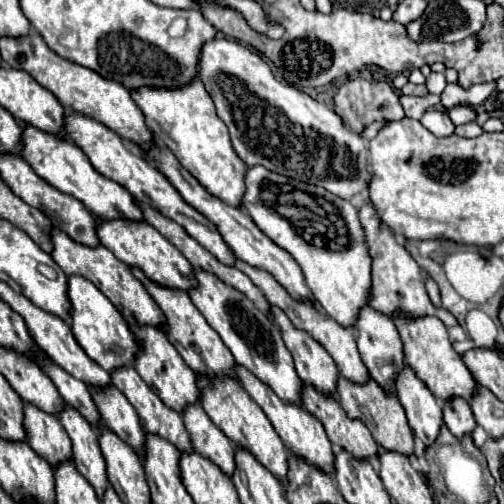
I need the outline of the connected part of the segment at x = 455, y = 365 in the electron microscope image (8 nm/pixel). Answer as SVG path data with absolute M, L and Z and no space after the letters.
M425 316L409 322L405 318L395 318L395 324L405 346L405 362L411 366L415 376L431 390L431 394L443 402L449 402L453 396L461 396L471 402L477 392L477 382L473 380L469 368L465 368L461 356L453 350L445 324L437 316Z

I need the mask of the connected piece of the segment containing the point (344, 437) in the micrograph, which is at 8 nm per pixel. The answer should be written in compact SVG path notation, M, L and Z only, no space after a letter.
M305 386L303 406L323 424L327 438L335 446L347 450L359 462L377 460L379 446L371 432L361 424L361 420L349 420L337 400L329 400L329 396L321 396L315 388Z

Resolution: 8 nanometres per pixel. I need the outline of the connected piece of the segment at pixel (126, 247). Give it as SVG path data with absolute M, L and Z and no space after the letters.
M97 220L97 234L105 248L109 248L127 266L139 268L151 282L155 282L163 288L183 290L183 292L189 292L191 288L197 286L195 272L193 272L193 266L189 264L189 260L147 222L131 222L131 220L101 222L101 220Z

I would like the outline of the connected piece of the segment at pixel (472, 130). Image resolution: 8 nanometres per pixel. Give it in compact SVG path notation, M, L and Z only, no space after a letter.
M469 122L469 124L463 124L463 126L457 126L455 128L455 134L461 136L461 138L477 138L483 134L481 126L477 122Z

